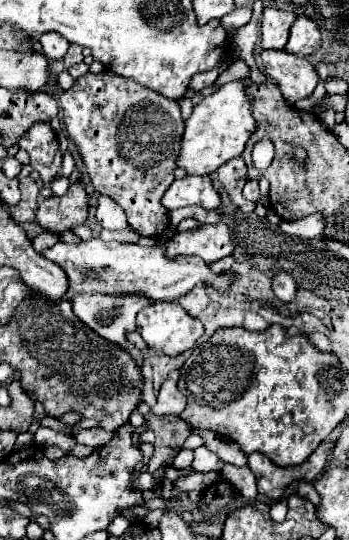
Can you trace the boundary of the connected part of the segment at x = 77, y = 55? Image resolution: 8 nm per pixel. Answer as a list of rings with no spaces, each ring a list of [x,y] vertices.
[[[71,44],[69,50],[67,50],[67,54],[65,54],[65,58],[63,58],[65,68],[71,68],[73,64],[79,64],[81,60],[83,60],[83,48],[77,46],[77,44]]]

